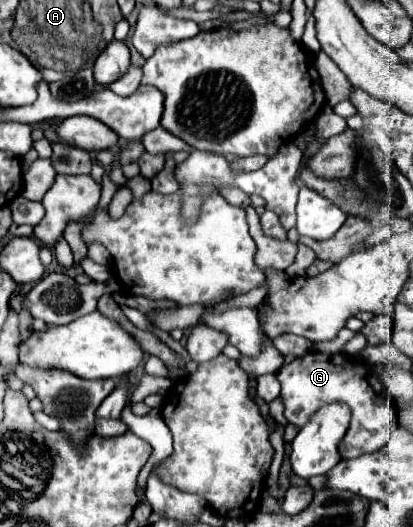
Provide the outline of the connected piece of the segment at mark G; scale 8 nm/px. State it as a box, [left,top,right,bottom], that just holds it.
[277,351,397,459]

